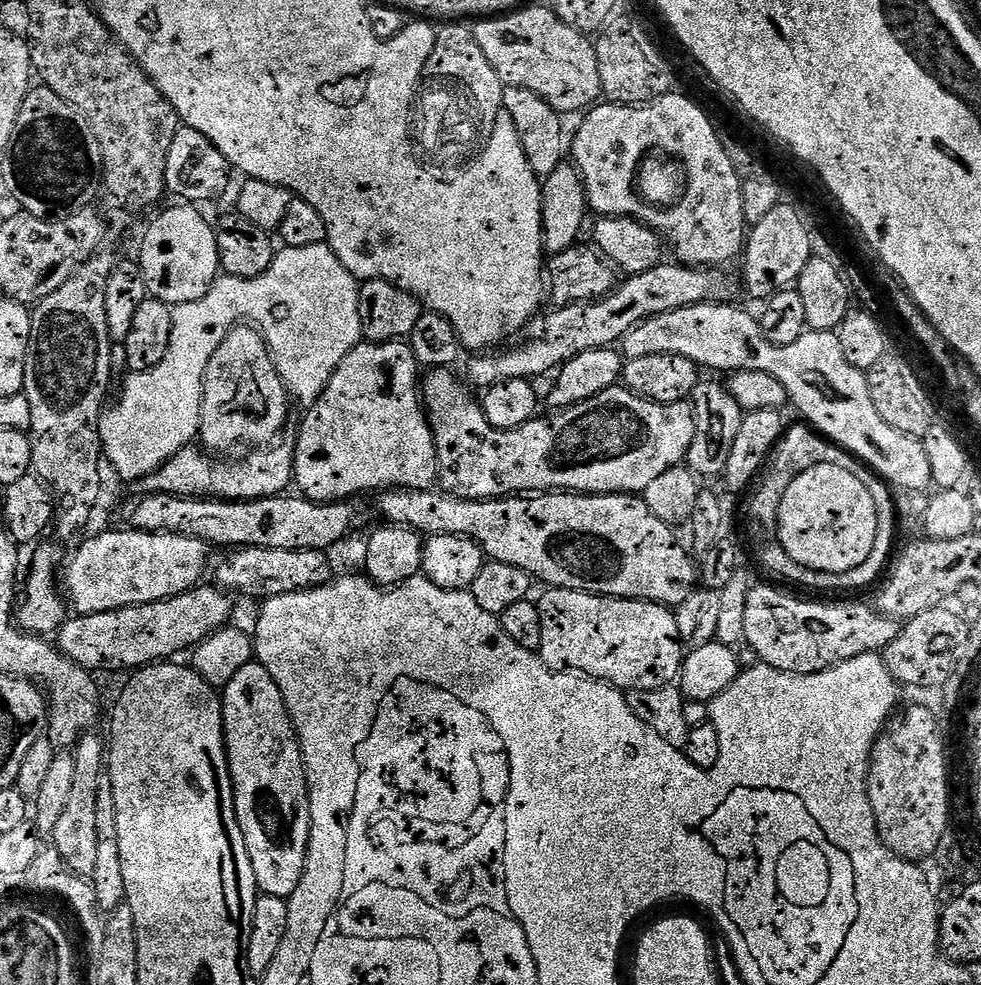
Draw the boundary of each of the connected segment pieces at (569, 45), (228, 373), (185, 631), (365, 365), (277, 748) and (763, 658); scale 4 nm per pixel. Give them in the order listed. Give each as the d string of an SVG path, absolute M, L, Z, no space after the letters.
M521 7L507 14L497 14L491 18L480 18L472 28L474 38L490 60L490 65L498 72L509 88L525 88L538 94L555 112L569 114L591 109L601 99L600 75L595 43L585 33L562 22L551 7Z
M237 326L226 334L222 346L218 346L208 363L199 439L213 454L228 454L224 452L240 447L248 450L253 446L271 445L268 443L283 430L288 420L288 404L288 389L278 374L264 333L255 326Z
M197 586L153 604L139 604L89 616L73 615L60 627L58 647L75 664L93 674L120 672L124 664L128 670L139 670L149 664L179 657L176 656L179 652L195 649L231 621L228 619L232 616L233 597L219 586L204 587Z
M361 342L356 345L346 358L334 370L330 382L326 386L323 394L316 399L316 403L307 409L304 421L300 424L300 437L296 440L294 455L292 458L292 470L294 473L294 484L307 499L317 502L335 502L338 500L348 500L356 498L359 492L376 492L381 490L395 490L406 488L409 490L420 490L425 486L432 486L436 479L441 479L442 465L440 454L436 451L436 439L432 436L432 426L428 423L428 414L424 411L422 403L422 365L416 360L415 354L408 342L393 343L369 343Z
M251 662L244 665L242 670L230 678L230 682L222 688L224 701L224 744L228 747L228 769L232 775L232 793L236 803L236 817L240 823L242 834L246 838L246 850L250 854L250 862L254 866L257 889L263 894L287 898L294 894L294 890L302 882L304 867L308 861L308 843L312 837L312 815L310 814L310 798L308 797L308 770L304 767L304 755L300 749L300 737L296 734L296 726L292 722L292 716L288 713L288 707L284 701L284 695L280 687L274 682L274 678L264 669L259 662Z
M757 583L750 588L746 600L744 640L747 647L756 652L758 660L771 668L790 674L818 674L842 662L850 662L850 658L858 658L867 652L883 653L884 649L890 646L890 642L898 638L901 621L892 616L885 616L879 608L868 604L815 604L812 600L787 596L768 584Z

